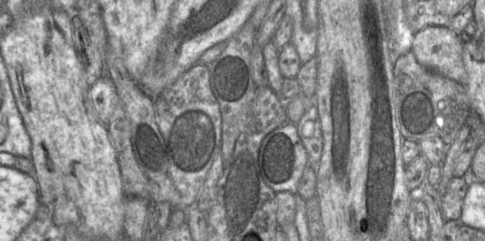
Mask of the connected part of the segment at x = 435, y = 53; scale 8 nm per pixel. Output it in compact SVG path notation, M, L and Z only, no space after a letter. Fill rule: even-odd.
M429 26L414 34L411 52L425 68L465 85L463 43L448 27Z

